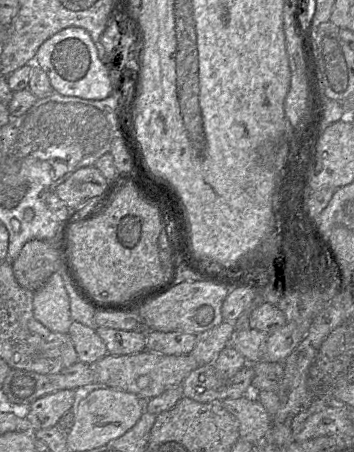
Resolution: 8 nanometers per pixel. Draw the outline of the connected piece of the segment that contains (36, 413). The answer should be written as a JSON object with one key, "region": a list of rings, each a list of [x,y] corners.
{"region":[[[71,389],[38,398],[28,407],[27,419],[32,424],[33,432],[57,426],[59,419],[71,410],[76,401],[76,391]]]}

